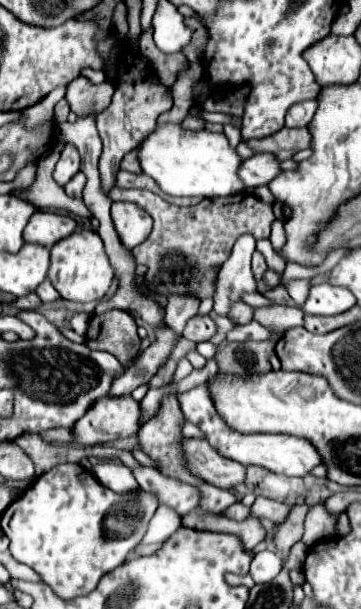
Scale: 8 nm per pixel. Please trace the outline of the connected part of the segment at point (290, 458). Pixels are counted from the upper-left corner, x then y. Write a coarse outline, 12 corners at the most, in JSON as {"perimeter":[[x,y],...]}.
{"perimeter":[[208,382],[180,394],[186,420],[222,456],[284,476],[322,464],[306,438],[234,432]]}

